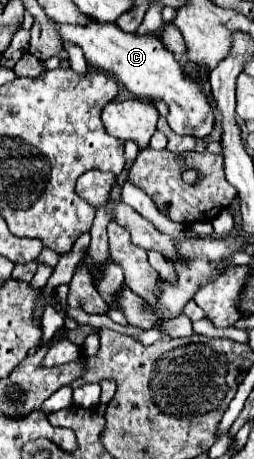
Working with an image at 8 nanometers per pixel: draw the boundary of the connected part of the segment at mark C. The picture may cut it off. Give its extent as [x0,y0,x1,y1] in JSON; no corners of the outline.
[55,21,213,139]

